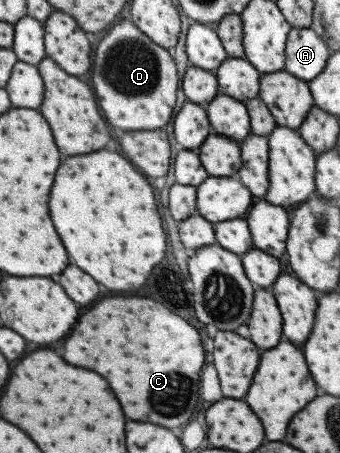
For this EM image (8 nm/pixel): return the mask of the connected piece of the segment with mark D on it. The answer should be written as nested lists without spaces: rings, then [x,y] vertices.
[[[120,21],[96,45],[92,57],[92,91],[102,117],[124,131],[151,131],[166,125],[176,105],[178,75],[172,53],[140,33],[132,23]]]

